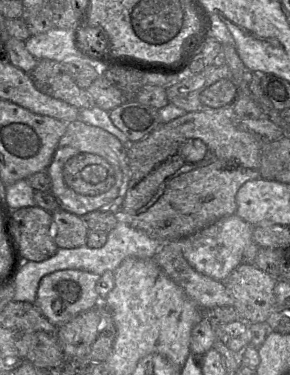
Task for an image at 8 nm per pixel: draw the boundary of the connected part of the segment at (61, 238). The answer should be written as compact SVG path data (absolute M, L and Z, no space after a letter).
M60 208L51 213L53 238L58 248L72 249L86 245L89 229L79 216Z

